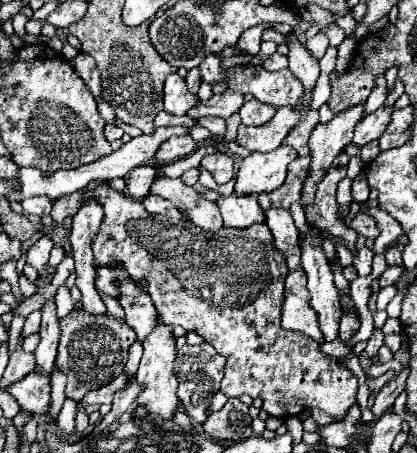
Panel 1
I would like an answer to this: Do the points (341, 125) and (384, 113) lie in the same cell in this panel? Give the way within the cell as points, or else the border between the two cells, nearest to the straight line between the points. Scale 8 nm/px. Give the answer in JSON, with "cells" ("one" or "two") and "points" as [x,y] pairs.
{"cells":"two","points":[[351,143],[355,132],[356,124],[363,118],[363,115]]}

